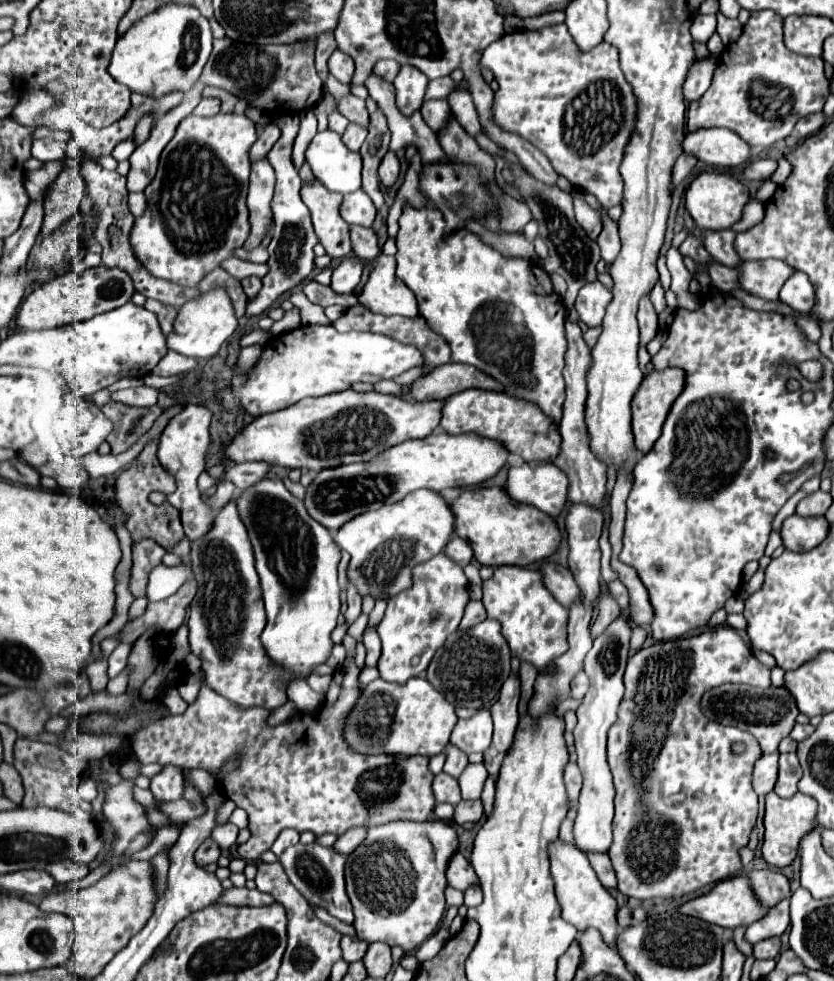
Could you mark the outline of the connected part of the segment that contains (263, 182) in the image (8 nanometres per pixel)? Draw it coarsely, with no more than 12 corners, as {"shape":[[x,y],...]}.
{"shape":[[252,163],[248,209],[252,233],[246,249],[260,245],[272,221],[274,169]]}

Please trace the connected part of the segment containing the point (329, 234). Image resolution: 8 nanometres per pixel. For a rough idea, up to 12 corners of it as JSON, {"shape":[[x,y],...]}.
{"shape":[[314,181],[302,185],[318,241],[332,259],[352,253],[342,195]]}

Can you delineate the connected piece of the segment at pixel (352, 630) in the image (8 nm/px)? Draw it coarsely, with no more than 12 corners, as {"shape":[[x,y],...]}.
{"shape":[[360,617],[349,626],[348,635],[360,639],[368,617]]}

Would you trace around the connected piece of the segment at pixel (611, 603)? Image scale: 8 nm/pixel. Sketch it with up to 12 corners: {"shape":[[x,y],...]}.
{"shape":[[606,587],[598,599],[598,615],[590,627],[592,637],[600,635],[620,605]]}

